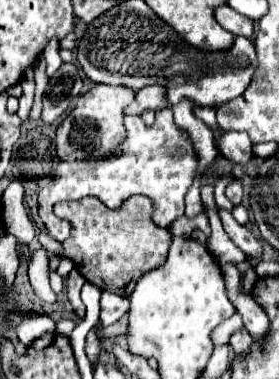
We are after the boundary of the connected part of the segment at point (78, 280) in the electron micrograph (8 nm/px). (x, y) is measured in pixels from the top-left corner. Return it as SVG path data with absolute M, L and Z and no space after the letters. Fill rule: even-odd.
M73 269L67 277L67 297L75 309L75 313L83 319L85 317L85 305L81 301L81 287L85 283L85 277L81 273L77 273L77 269Z

